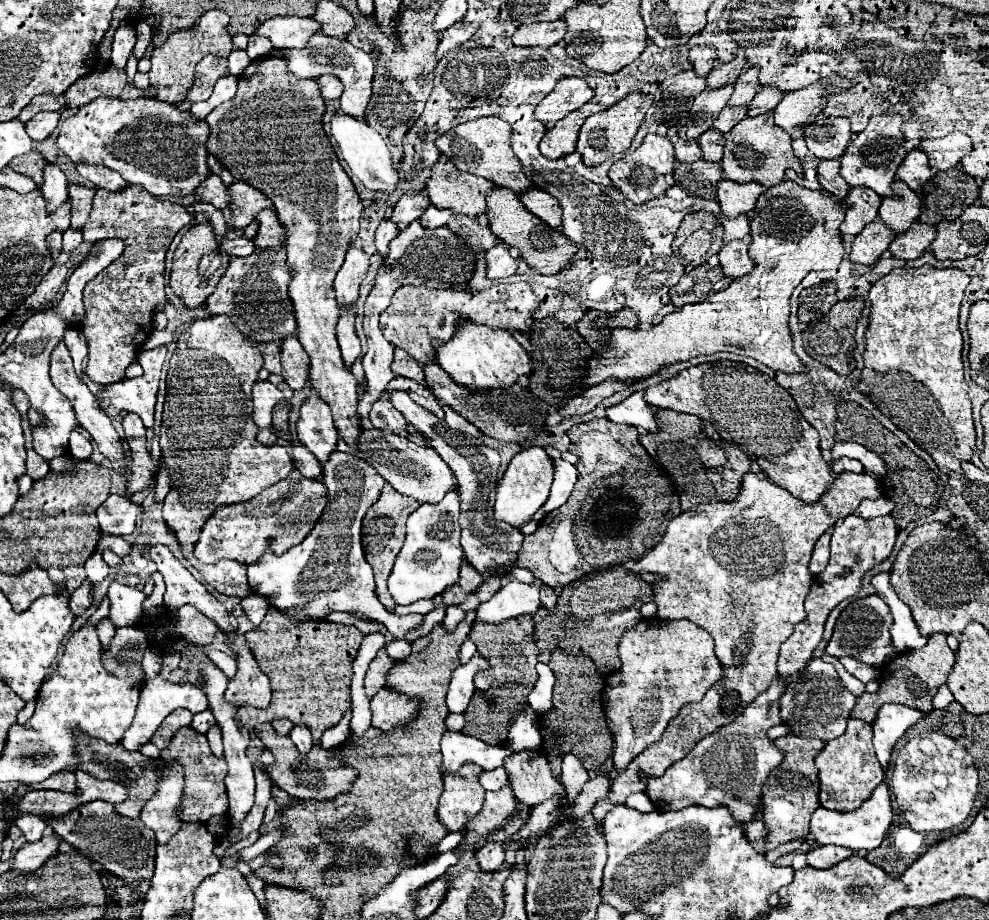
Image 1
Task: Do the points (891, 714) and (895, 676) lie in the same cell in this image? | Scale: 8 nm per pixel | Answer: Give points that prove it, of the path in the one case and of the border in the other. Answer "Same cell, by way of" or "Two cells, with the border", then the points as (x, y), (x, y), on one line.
Two cells, with the border (878, 710), (883, 704), (897, 703), (907, 705), (908, 707), (913, 707), (914, 709), (919, 709), (921, 712), (927, 714)

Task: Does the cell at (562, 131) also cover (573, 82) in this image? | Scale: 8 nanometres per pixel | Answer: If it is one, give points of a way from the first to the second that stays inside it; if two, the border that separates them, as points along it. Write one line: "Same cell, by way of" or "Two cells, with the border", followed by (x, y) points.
Two cells, with the border (547, 128), (552, 128), (568, 113), (579, 109), (582, 105), (592, 100)

